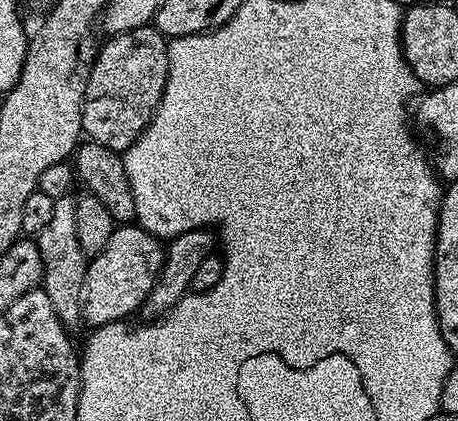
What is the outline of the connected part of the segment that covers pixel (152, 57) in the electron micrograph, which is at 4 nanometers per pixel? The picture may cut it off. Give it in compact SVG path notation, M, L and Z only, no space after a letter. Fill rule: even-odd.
M151 24L135 26L133 30L105 40L107 42L103 46L101 43L100 49L93 55L90 73L86 75L86 94L82 97L82 133L89 141L104 144L104 148L125 152L144 132L162 99L164 84L168 80L168 39Z

